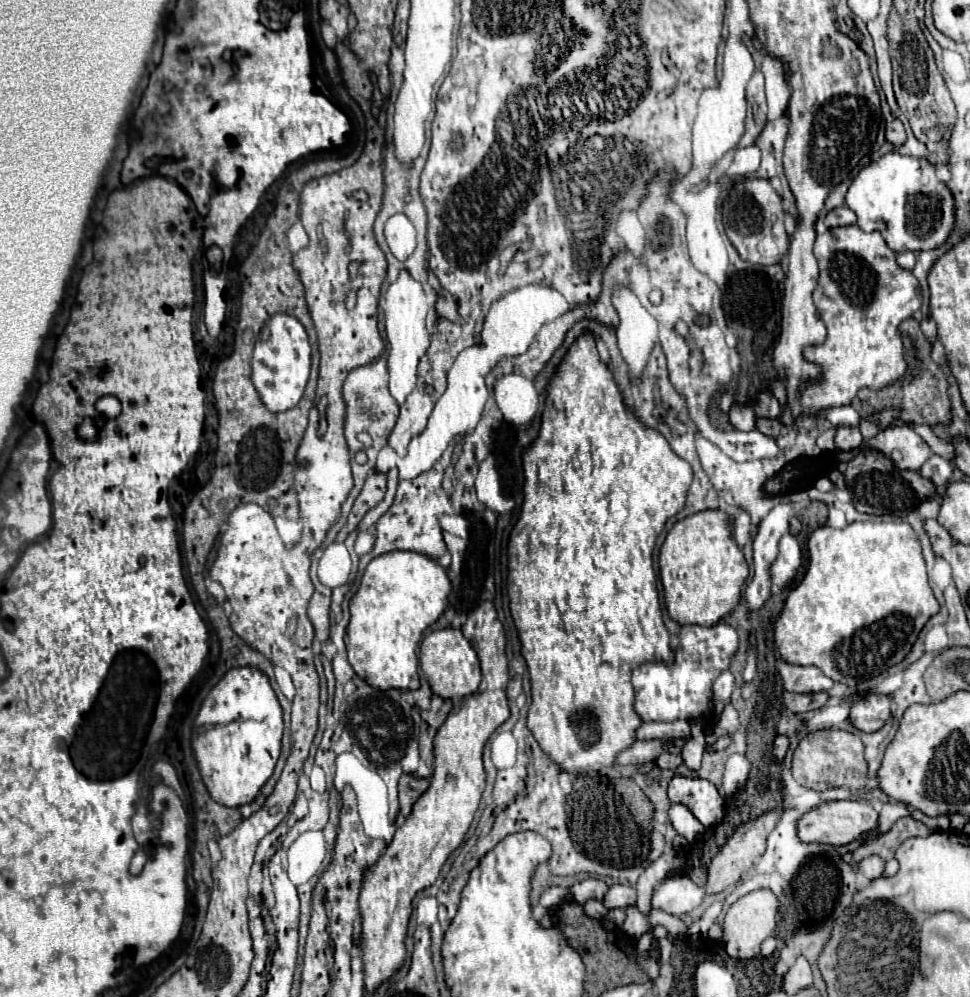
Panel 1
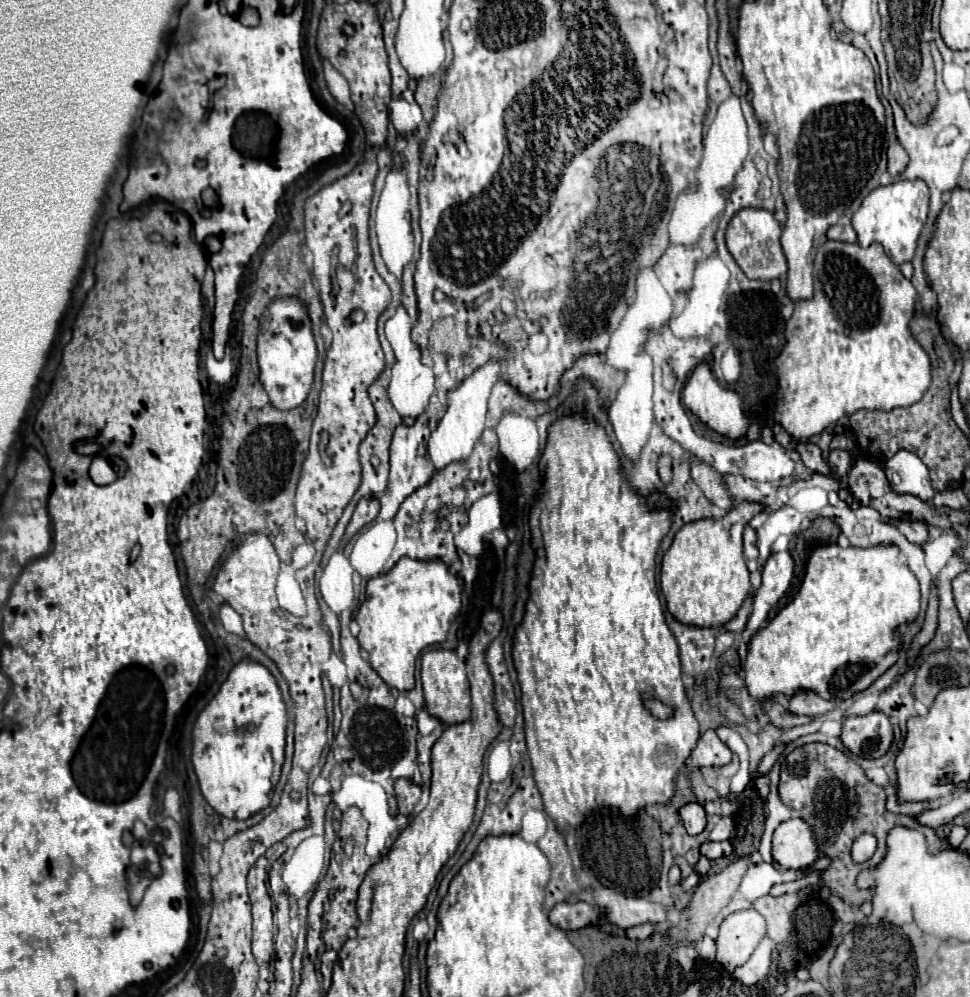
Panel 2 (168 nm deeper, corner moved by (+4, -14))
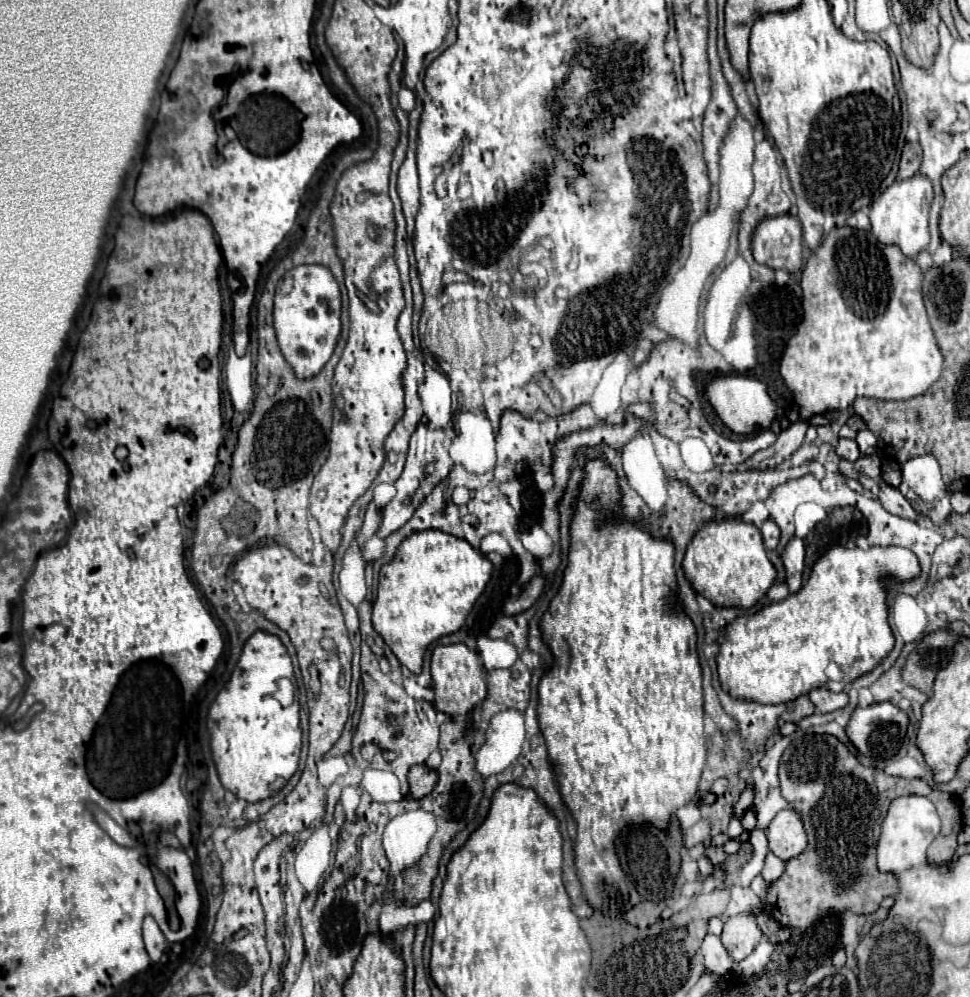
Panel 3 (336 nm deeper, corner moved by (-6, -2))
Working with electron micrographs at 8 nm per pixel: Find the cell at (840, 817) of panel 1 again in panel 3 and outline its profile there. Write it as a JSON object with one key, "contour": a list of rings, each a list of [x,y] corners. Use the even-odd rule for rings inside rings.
{"contour":[[[793,808],[781,810],[773,818],[773,822],[767,828],[767,838],[769,850],[781,860],[791,860],[807,848],[805,826],[801,824],[801,816],[797,816],[797,810]]]}

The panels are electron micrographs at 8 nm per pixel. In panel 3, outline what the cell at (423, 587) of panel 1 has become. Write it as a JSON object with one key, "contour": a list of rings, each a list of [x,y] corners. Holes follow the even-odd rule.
{"contour":[[[425,530],[411,534],[401,542],[395,558],[379,572],[379,588],[377,598],[373,602],[375,632],[385,640],[385,644],[391,648],[391,652],[403,666],[407,666],[413,674],[419,674],[427,646],[433,640],[445,634],[453,634],[463,626],[475,600],[481,596],[485,584],[489,582],[491,568],[491,562],[479,550],[471,548],[469,542],[459,540],[451,534],[445,534],[441,530]]]}

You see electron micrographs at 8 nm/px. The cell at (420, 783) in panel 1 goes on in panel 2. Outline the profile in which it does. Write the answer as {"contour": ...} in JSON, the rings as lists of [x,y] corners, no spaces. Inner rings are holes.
{"contour":[[[399,778],[395,782],[395,796],[397,796],[397,804],[399,804],[399,814],[403,816],[409,816],[415,808],[415,804],[419,802],[421,798],[421,786],[417,786],[415,782],[411,780],[405,780],[405,778]]]}

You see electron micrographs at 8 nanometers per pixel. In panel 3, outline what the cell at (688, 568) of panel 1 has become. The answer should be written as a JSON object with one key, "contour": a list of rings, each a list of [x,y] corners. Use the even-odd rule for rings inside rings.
{"contour":[[[739,518],[705,524],[687,546],[683,572],[693,590],[719,608],[751,608],[765,596],[777,576],[765,554],[759,528]]]}

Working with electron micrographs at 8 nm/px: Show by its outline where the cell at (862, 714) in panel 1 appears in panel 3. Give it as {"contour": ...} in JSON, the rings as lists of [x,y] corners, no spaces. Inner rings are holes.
{"contour":[[[879,702],[879,704],[865,706],[865,708],[857,706],[845,730],[847,730],[849,740],[861,754],[873,756],[873,758],[887,758],[899,750],[901,740],[905,738],[905,732],[907,732],[907,724],[909,724],[909,718],[903,710],[899,710],[891,702]]]}

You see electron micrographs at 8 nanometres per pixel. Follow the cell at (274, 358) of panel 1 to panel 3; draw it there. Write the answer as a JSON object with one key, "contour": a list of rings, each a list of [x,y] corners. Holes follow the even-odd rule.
{"contour":[[[303,264],[289,270],[283,280],[277,284],[275,308],[273,308],[273,328],[281,354],[287,364],[293,368],[293,374],[299,380],[313,378],[331,358],[339,332],[339,310],[341,310],[341,292],[325,266]]]}

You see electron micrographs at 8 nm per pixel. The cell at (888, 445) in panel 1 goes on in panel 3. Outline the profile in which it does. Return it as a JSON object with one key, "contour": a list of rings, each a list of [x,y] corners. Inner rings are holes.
{"contour":[[[921,454],[915,458],[909,458],[901,466],[901,494],[915,494],[915,504],[919,512],[927,514],[935,524],[945,522],[945,518],[951,514],[949,496],[951,490],[947,490],[947,484],[941,478],[941,470],[937,464],[937,458],[933,454]]]}

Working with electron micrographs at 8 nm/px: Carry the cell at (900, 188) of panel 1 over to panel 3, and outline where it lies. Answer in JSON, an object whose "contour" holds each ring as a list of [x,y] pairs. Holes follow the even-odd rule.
{"contour":[[[915,174],[907,180],[895,180],[877,200],[871,204],[869,220],[873,224],[873,234],[883,244],[897,244],[905,256],[915,258],[929,244],[929,208],[933,202],[933,186],[927,176]]]}

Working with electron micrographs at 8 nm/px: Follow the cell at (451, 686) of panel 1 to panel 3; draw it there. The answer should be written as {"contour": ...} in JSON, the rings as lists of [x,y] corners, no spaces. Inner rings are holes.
{"contour":[[[465,644],[435,646],[433,654],[431,654],[431,676],[433,676],[433,692],[435,692],[433,706],[453,718],[469,714],[473,708],[477,708],[477,704],[487,694],[483,666],[481,666],[477,654],[473,650],[469,650]]]}

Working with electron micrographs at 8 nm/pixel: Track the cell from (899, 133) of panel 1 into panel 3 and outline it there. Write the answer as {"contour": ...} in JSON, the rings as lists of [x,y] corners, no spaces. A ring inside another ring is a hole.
{"contour":[[[907,142],[901,154],[901,162],[899,162],[899,174],[897,178],[911,178],[921,164],[921,146],[919,142]]]}

